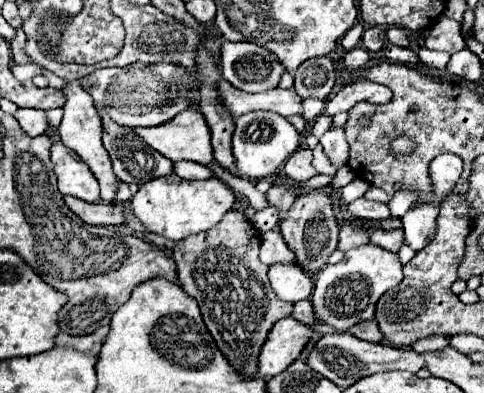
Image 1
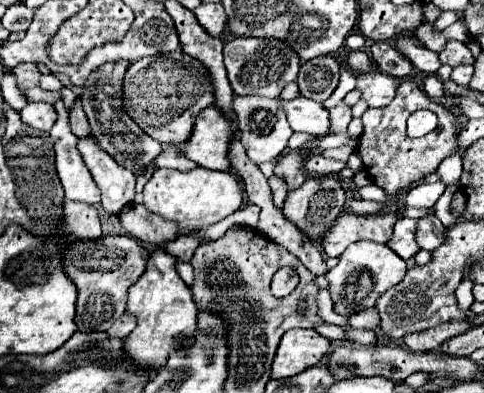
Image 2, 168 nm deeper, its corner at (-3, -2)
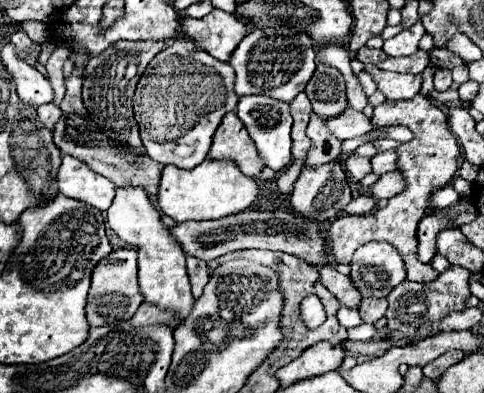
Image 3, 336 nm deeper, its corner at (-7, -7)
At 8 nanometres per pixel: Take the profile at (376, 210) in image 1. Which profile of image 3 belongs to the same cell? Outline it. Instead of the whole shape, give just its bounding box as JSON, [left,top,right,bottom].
[345,196,375,214]

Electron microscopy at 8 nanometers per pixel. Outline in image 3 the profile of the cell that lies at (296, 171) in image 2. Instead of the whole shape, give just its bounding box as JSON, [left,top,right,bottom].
[303,114,341,168]

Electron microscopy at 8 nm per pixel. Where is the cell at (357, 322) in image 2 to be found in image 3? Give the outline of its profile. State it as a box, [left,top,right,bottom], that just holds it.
[359,298,387,322]

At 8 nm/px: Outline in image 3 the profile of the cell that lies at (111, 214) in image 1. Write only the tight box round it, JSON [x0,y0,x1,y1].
[169,210,327,264]

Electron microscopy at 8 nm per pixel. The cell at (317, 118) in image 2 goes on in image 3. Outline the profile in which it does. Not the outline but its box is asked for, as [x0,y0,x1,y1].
[325,108,373,140]

